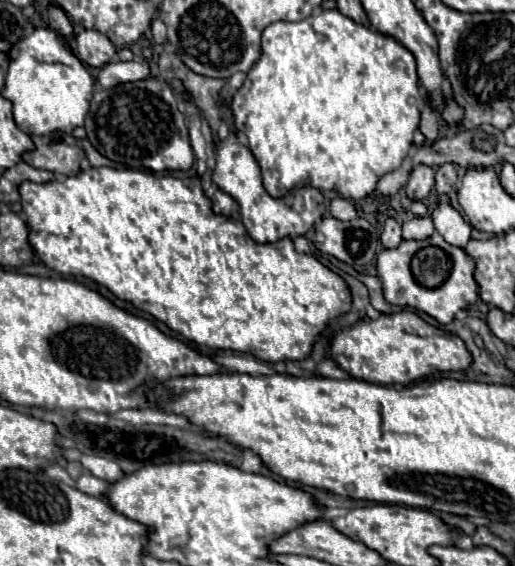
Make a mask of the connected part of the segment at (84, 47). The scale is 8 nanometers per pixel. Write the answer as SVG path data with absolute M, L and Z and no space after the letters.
M85 29L76 36L77 57L92 68L102 68L116 58L116 48L106 34Z

